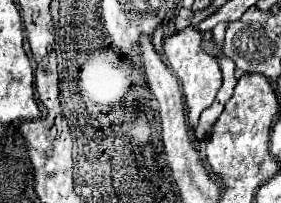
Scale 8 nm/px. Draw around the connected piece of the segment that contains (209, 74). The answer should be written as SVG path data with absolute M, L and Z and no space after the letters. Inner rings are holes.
M188 25L186 29L170 35L164 41L164 59L168 63L168 67L172 67L174 75L178 77L180 85L182 85L182 93L186 99L186 107L188 107L188 123L192 127L198 125L200 113L212 105L218 89L222 87L222 71L218 61L212 55L206 55L206 51L202 51L202 31L198 31L194 25Z

